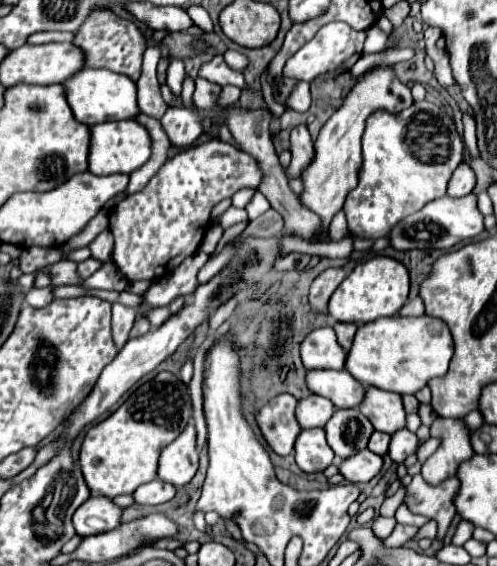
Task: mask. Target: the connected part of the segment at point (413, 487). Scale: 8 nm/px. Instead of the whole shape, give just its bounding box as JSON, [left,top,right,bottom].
[402,476,458,542]

